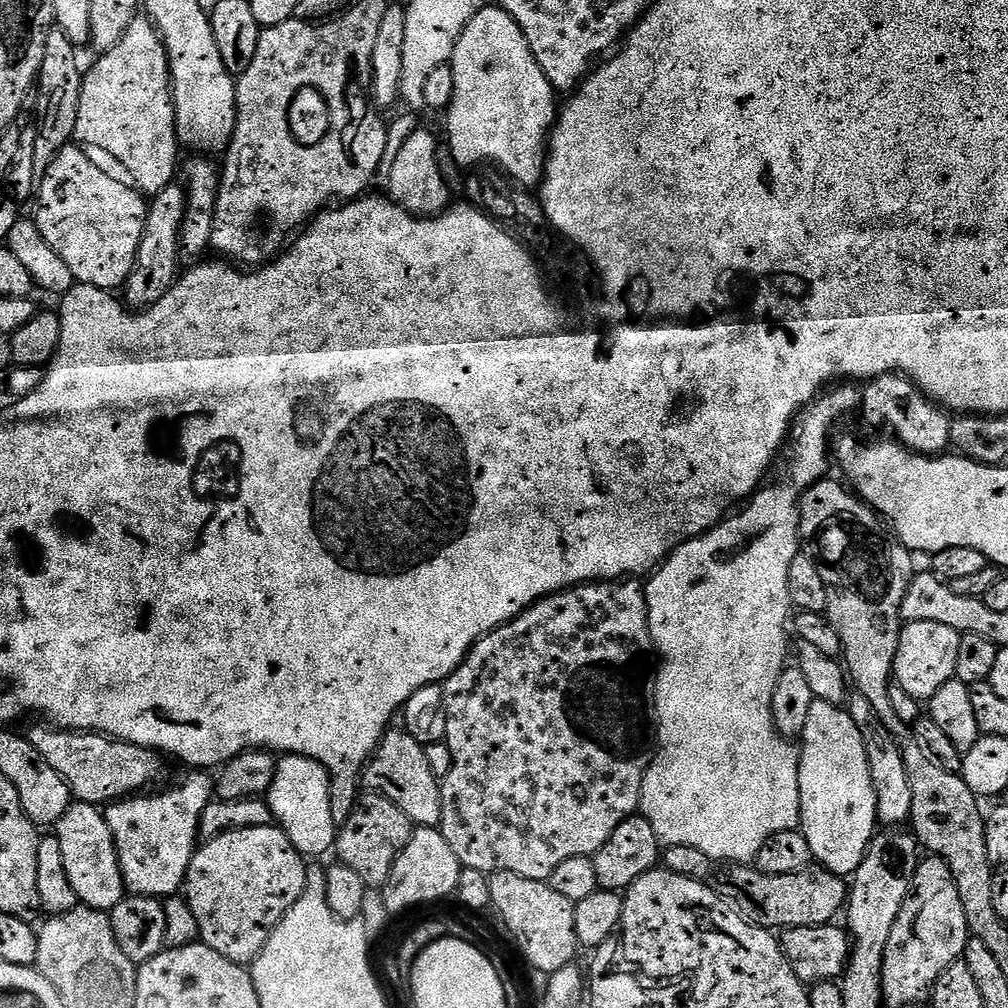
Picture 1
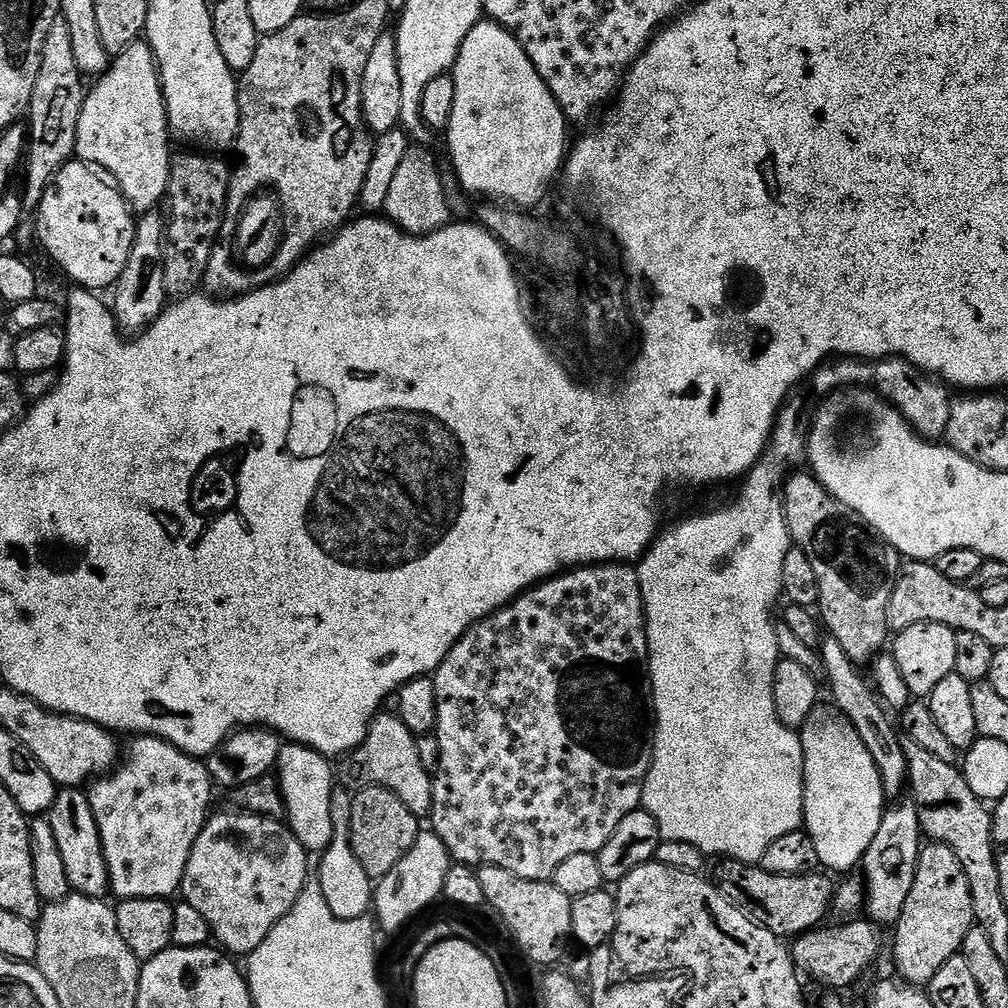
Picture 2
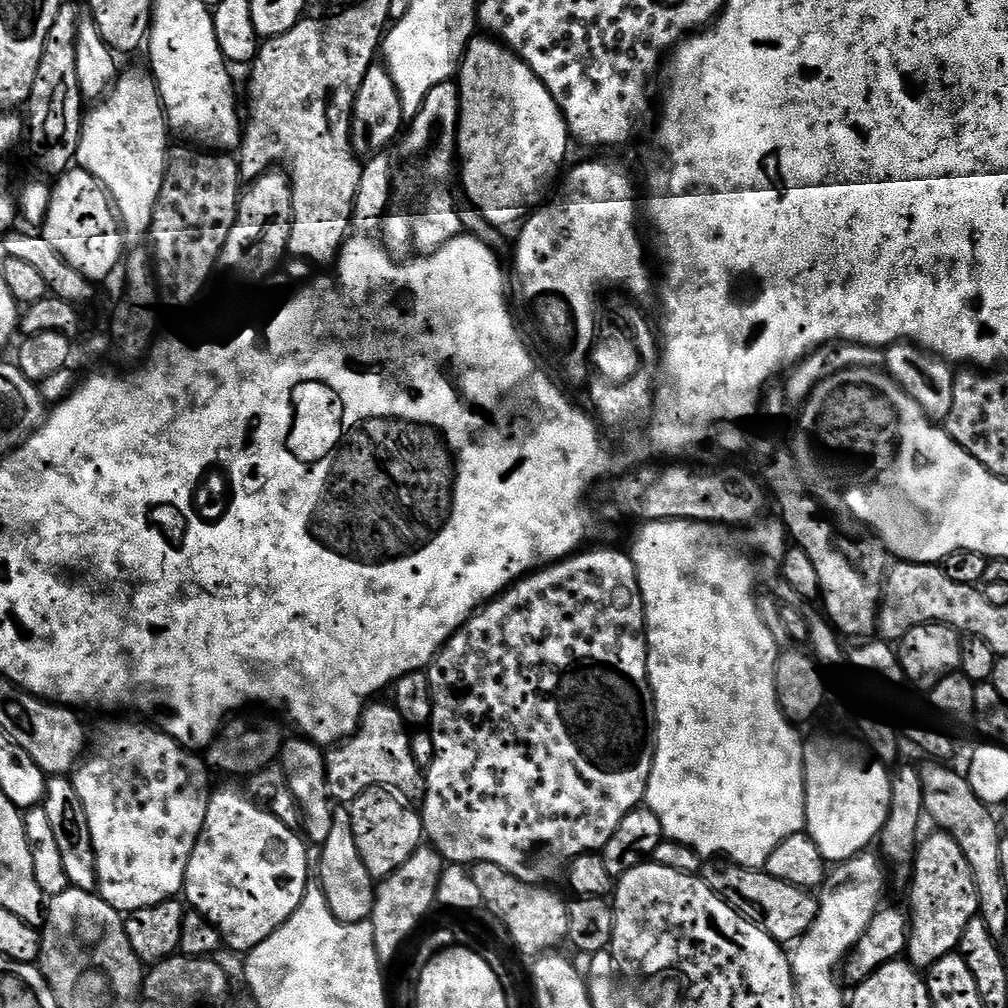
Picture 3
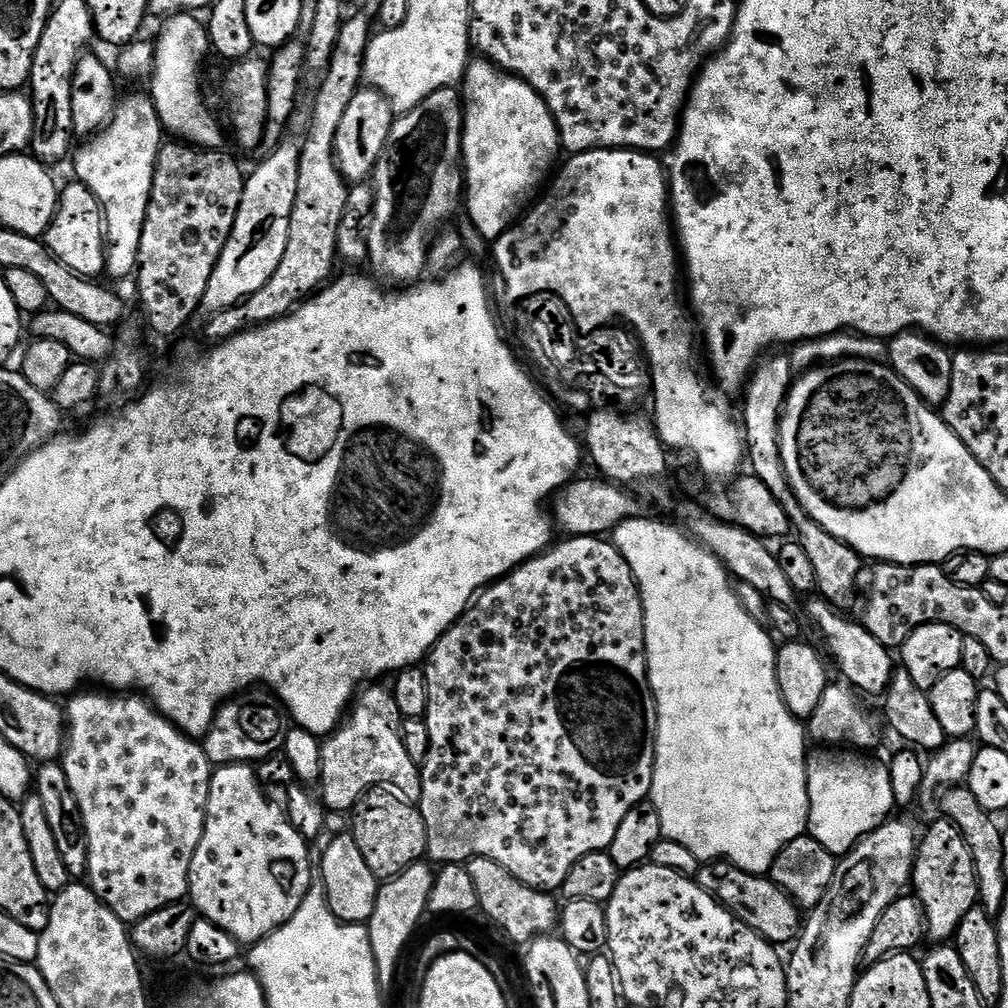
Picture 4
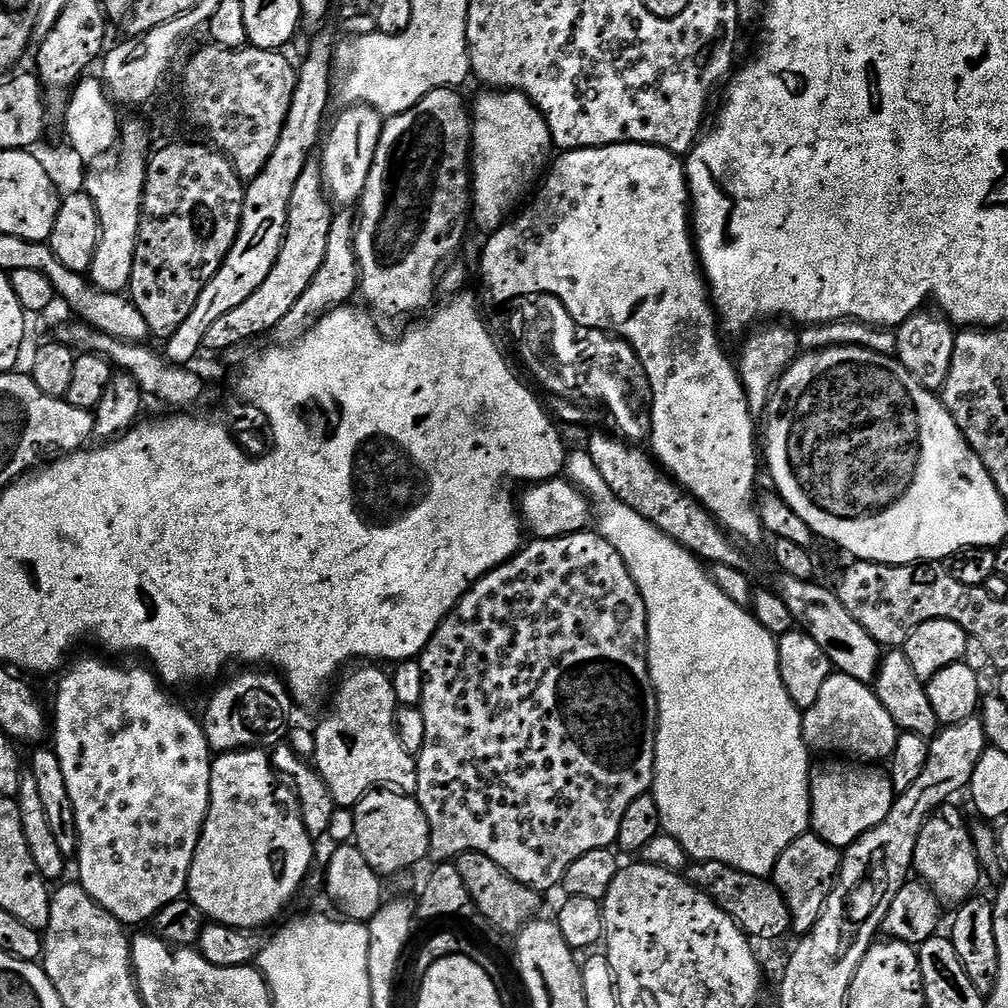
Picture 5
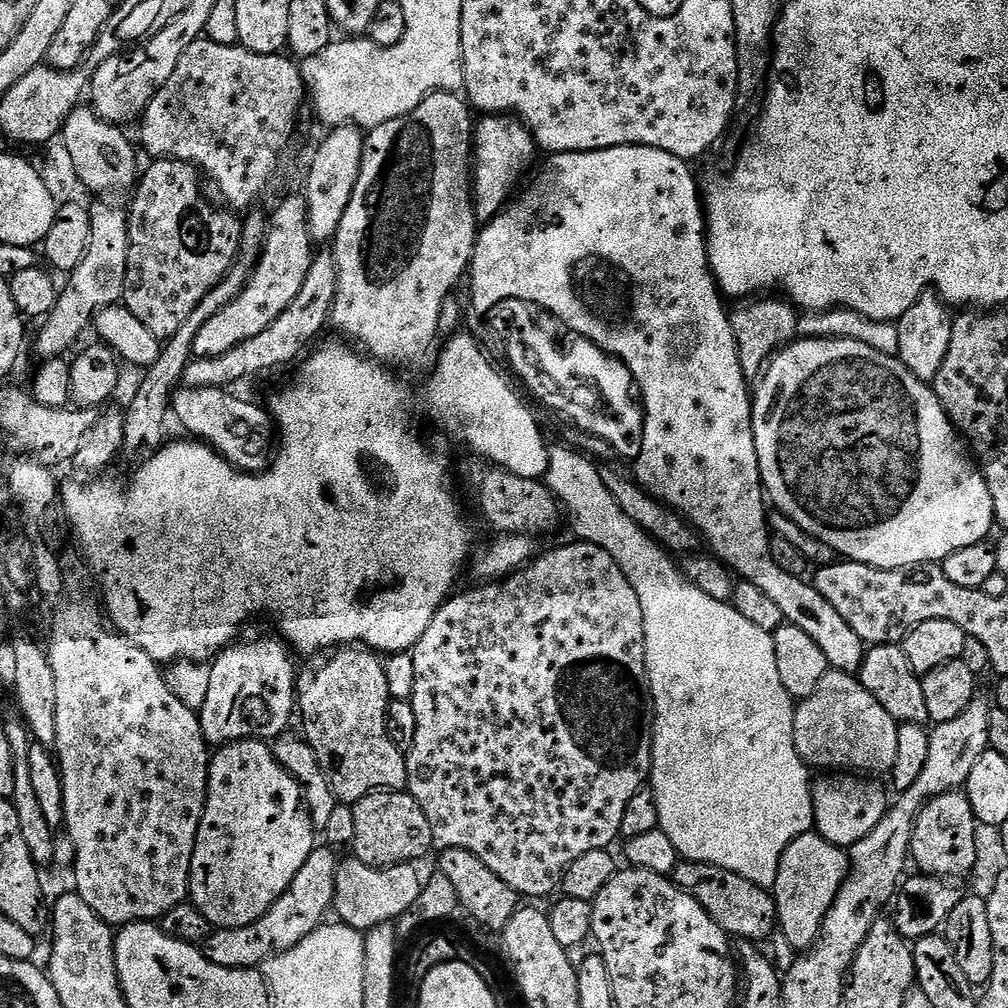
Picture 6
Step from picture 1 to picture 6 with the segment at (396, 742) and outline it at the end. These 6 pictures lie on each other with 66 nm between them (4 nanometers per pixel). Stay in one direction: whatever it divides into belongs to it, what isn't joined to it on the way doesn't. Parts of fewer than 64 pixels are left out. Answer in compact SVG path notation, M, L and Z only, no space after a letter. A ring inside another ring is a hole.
M341 646L327 657L328 661L315 672L308 668L299 673L296 681L298 716L304 719L302 735L310 742L318 762L328 776L337 801L351 806L371 792L403 792L408 786L408 762L405 753L390 742L386 730L388 713L388 687L384 673L384 660L367 646Z

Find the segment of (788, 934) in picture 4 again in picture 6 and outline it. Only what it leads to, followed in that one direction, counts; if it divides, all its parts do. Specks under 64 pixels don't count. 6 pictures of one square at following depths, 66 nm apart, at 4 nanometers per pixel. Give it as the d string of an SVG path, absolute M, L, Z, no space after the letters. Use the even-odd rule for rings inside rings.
M684 860L676 865L670 879L686 894L693 896L702 906L702 910L706 910L706 914L710 914L710 918L714 918L714 922L718 922L720 929L727 932L729 937L741 936L739 939L744 942L761 942L764 939L767 941L777 931L775 895L769 889L760 888L754 882L742 878L742 874L734 874L713 864L697 864L695 860Z

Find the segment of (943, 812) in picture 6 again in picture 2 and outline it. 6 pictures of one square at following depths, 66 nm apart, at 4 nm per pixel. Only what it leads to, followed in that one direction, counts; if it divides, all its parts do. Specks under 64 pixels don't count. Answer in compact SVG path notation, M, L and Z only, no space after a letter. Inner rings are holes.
M928 842L920 849L918 858L918 870L914 878L914 886L910 889L910 898L906 898L906 906L902 906L902 914L894 925L896 937L892 940L892 960L896 963L895 975L908 986L927 986L950 962L950 958L958 955L966 934L974 926L972 919L972 903L970 902L969 883L966 882L966 874L962 870L962 864L950 850L950 846Z

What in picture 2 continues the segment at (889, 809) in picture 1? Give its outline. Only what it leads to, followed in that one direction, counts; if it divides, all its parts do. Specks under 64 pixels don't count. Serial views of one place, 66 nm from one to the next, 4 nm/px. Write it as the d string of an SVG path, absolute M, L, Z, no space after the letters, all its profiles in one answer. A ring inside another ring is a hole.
M825 635L820 641L818 651L820 660L824 663L823 677L828 678L828 688L832 691L831 703L848 719L850 726L858 730L858 738L862 738L866 750L870 750L870 758L874 758L874 766L878 766L878 774L882 778L885 797L903 797L909 787L906 750L893 717L892 720L888 717L889 709L876 695L875 687L870 683L869 677L865 673L863 676L860 673L863 671L858 665L847 657L846 650L842 650L838 638Z

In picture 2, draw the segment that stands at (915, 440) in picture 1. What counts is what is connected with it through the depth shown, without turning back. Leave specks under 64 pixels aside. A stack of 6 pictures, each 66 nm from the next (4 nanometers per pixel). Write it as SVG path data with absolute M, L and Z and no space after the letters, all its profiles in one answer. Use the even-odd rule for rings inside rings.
M894 356L875 365L874 388L904 415L908 425L916 429L917 436L929 442L939 441L943 437L950 423L953 397L948 396L949 389L937 377L929 376L903 356Z

